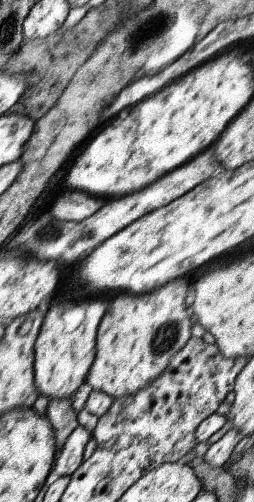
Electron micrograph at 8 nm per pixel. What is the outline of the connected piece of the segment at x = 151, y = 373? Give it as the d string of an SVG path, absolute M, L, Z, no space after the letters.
M184 278L168 281L168 284L144 294L120 293L116 295L97 330L96 354L89 368L85 382L93 390L101 390L112 398L136 394L150 384L168 366L176 354L191 337L192 322L186 311L184 298L188 294L188 284Z

